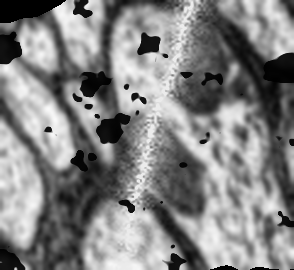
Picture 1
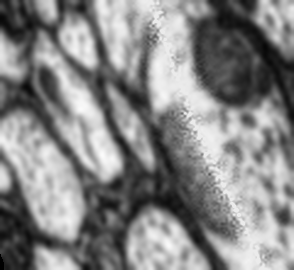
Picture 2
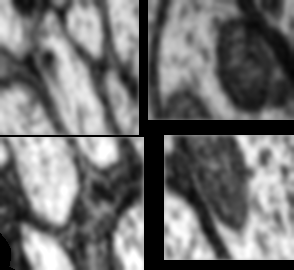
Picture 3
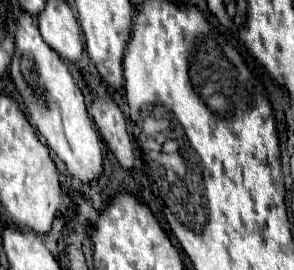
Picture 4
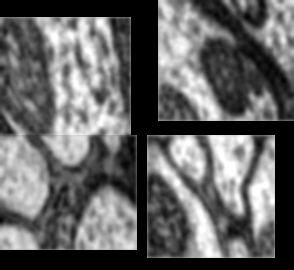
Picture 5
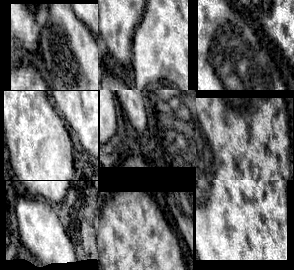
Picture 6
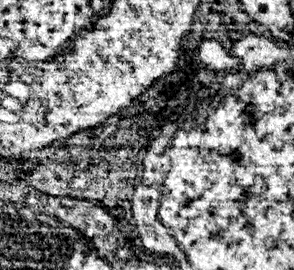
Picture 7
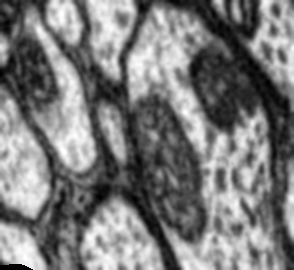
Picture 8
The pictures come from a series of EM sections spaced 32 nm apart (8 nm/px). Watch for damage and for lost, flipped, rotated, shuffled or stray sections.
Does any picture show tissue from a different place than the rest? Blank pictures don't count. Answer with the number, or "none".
7

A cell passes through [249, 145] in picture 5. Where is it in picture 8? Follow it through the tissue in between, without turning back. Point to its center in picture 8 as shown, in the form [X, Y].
[112, 13]

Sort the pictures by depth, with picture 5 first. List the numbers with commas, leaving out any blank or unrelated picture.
5, 8, 6, 4, 2, 3, 1

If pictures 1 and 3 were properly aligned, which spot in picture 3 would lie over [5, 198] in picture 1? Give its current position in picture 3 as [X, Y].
[40, 180]

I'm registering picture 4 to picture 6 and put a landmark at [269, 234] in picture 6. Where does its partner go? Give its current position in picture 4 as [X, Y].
[271, 260]

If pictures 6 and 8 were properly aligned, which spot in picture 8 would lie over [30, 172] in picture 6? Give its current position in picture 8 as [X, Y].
[9, 188]

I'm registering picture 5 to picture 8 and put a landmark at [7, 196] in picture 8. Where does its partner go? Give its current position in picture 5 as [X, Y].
[9, 199]

